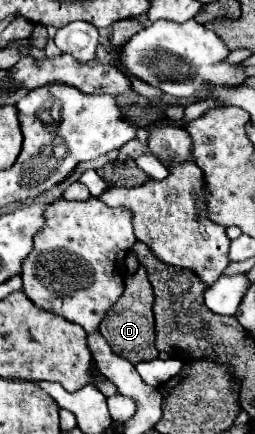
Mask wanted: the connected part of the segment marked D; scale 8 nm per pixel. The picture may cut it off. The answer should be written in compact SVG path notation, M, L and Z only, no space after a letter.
M138 266L134 274L126 274L124 292L116 304L112 304L110 312L106 312L100 322L100 334L106 338L110 348L124 356L128 362L138 364L142 360L158 358L158 350L154 346L154 314L152 314L152 286L146 276L146 268Z

